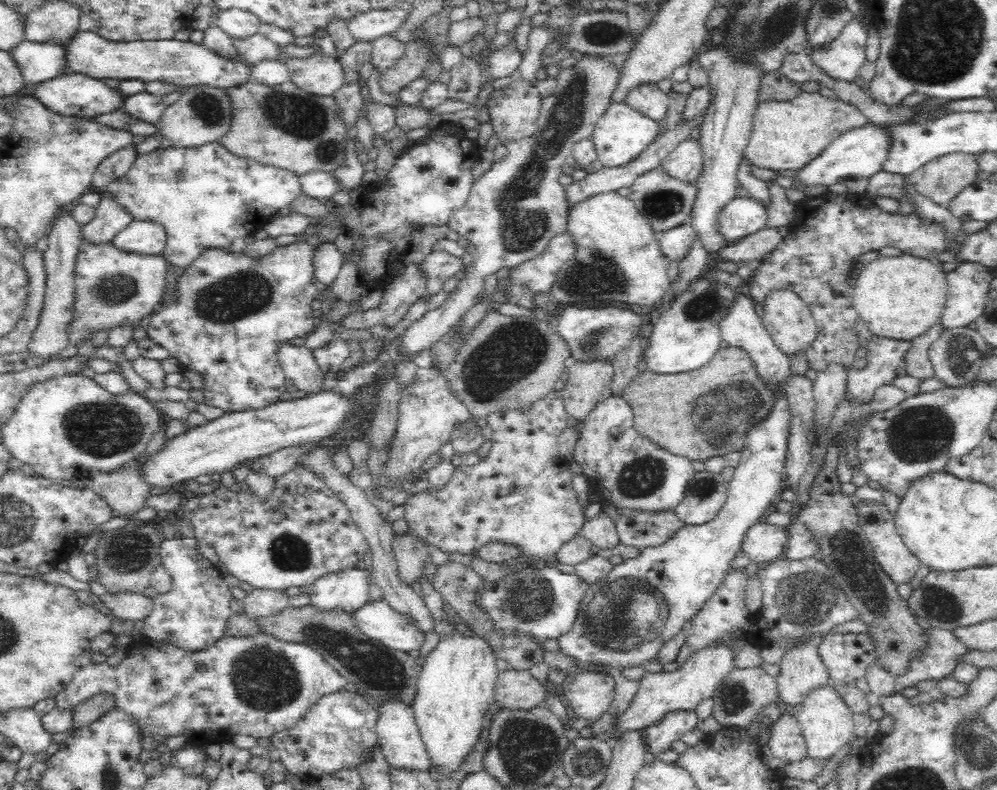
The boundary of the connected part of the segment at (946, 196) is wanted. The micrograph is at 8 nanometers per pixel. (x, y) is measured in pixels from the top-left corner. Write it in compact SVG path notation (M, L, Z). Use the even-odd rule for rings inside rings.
M951 152L930 160L905 178L920 196L947 208L964 188L978 180L978 172L977 155Z

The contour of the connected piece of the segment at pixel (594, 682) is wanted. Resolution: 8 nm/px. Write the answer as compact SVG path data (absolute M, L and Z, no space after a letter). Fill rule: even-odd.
M568 672L561 690L578 719L595 722L613 702L615 684L608 673Z

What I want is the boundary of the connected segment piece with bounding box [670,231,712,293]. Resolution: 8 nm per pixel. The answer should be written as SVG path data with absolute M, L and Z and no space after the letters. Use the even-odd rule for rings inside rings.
M696 231L690 251L686 254L684 260L680 260L678 264L681 276L675 283L670 284L670 288L676 293L684 290L690 282L700 277L704 269L710 266L711 258L712 254L708 253L698 231Z

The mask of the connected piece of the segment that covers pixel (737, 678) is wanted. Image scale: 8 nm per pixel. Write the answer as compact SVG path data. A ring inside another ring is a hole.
M762 659L749 668L732 668L727 676L714 688L711 695L714 701L712 716L721 726L744 726L752 723L764 706L779 699L777 678L762 670Z

